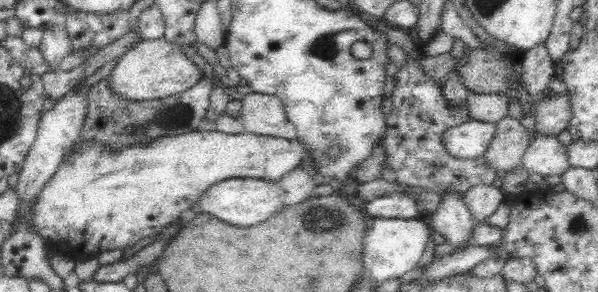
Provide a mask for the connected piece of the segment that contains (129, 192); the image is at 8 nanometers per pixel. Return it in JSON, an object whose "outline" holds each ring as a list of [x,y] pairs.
{"outline":[[[193,130],[181,135],[157,137],[149,145],[125,147],[115,153],[102,143],[83,141],[72,146],[61,165],[41,189],[33,211],[29,211],[33,228],[39,231],[48,246],[55,247],[61,255],[83,260],[93,251],[125,250],[143,237],[158,234],[164,227],[177,220],[182,211],[191,209],[200,197],[215,183],[233,177],[249,177],[265,181],[279,181],[281,177],[301,165],[315,167],[311,152],[299,138],[281,138],[243,132],[236,134],[220,131]]]}

